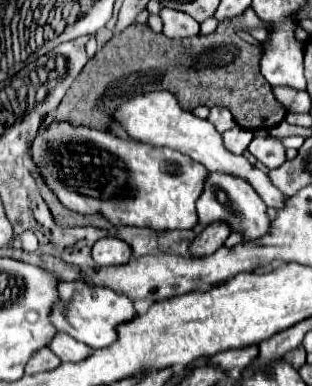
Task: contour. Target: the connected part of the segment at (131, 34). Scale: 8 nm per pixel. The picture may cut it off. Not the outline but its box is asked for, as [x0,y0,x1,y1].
[52,25,286,129]

